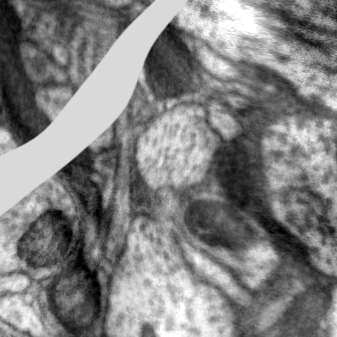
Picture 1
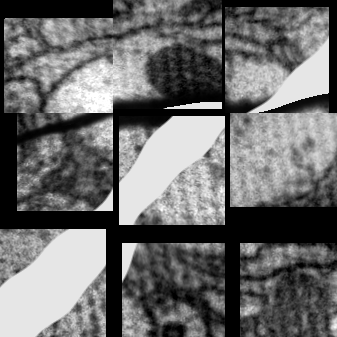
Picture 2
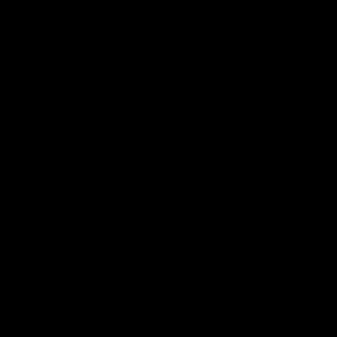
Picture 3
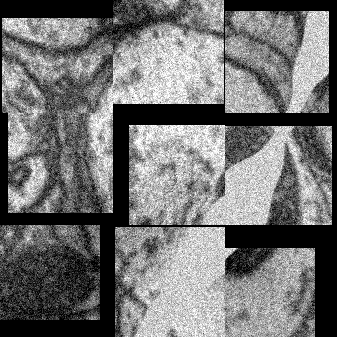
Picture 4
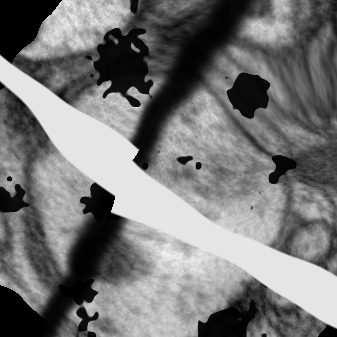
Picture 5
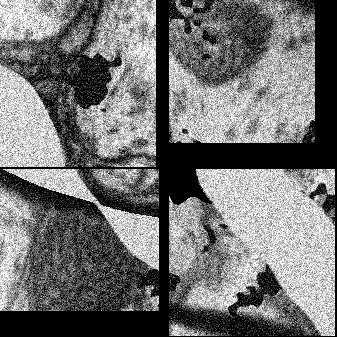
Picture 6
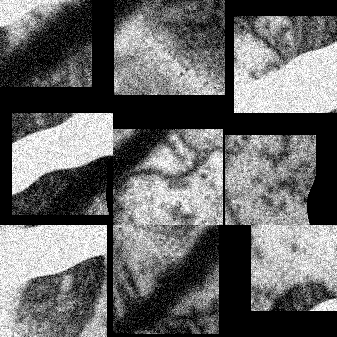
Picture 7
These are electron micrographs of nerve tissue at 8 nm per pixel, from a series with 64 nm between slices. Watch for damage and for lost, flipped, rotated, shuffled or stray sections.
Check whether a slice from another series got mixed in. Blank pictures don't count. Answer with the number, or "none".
1

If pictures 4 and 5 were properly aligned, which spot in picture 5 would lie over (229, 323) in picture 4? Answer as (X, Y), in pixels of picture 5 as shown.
(171, 299)

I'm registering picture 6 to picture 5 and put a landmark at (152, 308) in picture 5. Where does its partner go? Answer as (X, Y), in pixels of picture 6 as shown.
(214, 115)

